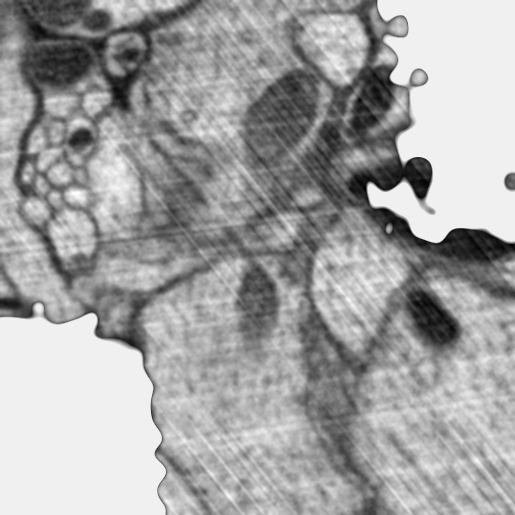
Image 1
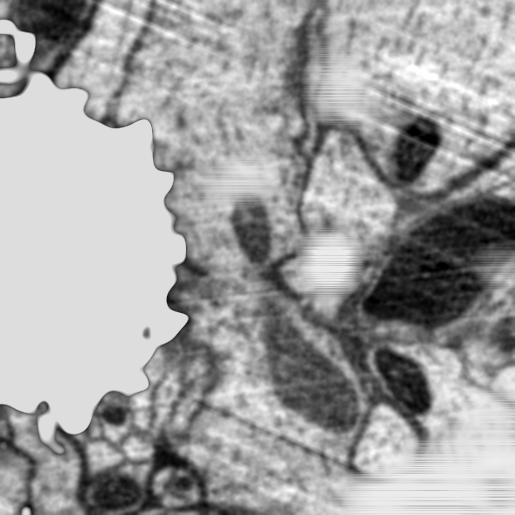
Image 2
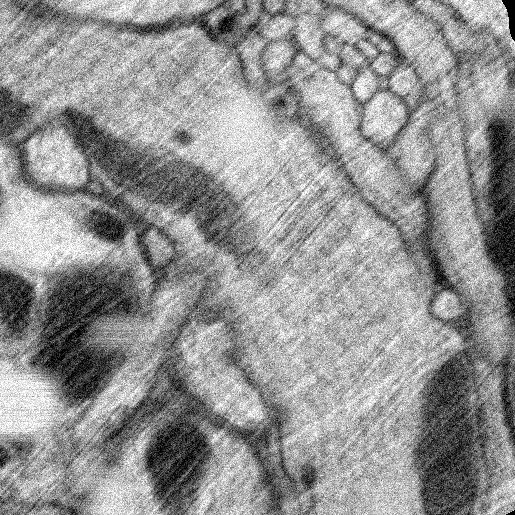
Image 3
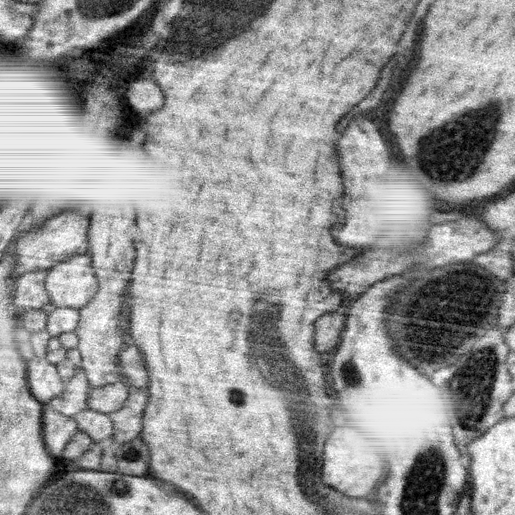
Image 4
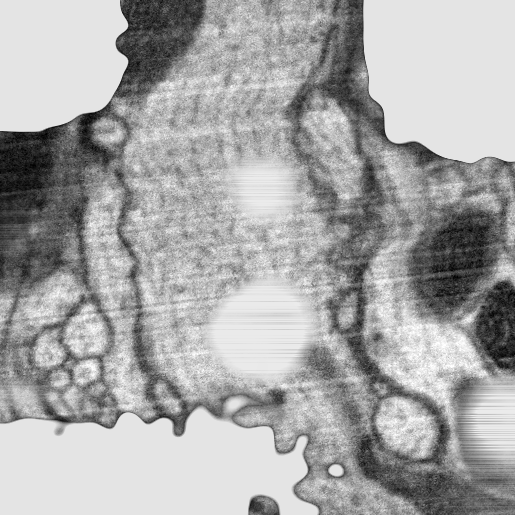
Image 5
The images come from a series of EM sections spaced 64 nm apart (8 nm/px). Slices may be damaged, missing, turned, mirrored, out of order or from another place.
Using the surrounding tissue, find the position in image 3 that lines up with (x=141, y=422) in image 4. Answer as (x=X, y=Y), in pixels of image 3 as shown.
(x=239, y=57)

